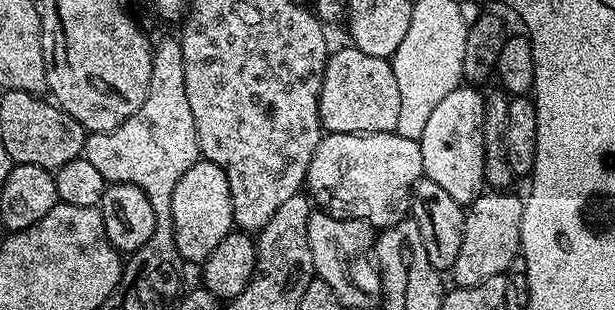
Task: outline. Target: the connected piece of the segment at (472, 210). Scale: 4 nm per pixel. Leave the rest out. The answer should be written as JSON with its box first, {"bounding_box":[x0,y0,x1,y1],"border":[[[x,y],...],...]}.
{"bounding_box":[449,191,524,287],"border":[[[484,191],[477,200],[466,206],[461,235],[461,251],[457,251],[455,265],[449,270],[455,276],[454,284],[458,287],[477,287],[485,279],[493,279],[506,274],[521,253],[521,219],[523,218],[524,198],[515,191]]]}

